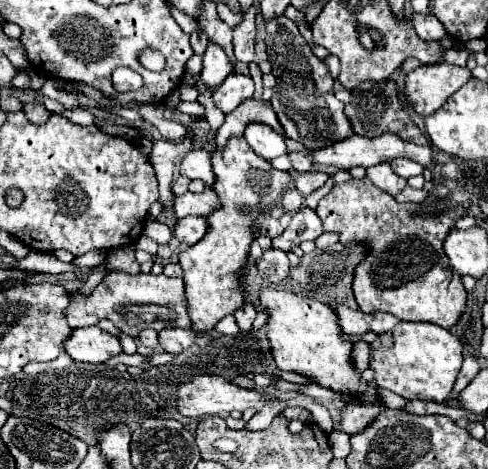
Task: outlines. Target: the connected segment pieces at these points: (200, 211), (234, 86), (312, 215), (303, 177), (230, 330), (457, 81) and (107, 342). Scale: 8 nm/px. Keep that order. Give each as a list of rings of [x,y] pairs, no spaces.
[[[206,188],[202,194],[192,194],[186,192],[182,196],[174,198],[174,216],[184,218],[184,216],[208,216],[210,210],[218,208],[218,200],[214,200],[214,192]]]
[[[228,74],[226,80],[214,88],[214,106],[220,108],[224,114],[232,112],[242,100],[254,96],[254,82],[242,74]]]
[[[300,208],[294,216],[290,226],[282,232],[282,236],[274,238],[274,248],[280,248],[288,252],[292,246],[298,246],[304,240],[316,240],[324,232],[322,222],[318,220],[316,212],[312,208]]]
[[[306,172],[306,174],[300,174],[294,180],[294,184],[296,184],[296,188],[298,188],[300,194],[308,196],[310,192],[318,190],[320,186],[324,186],[326,180],[328,180],[328,174],[324,174],[324,172]]]
[[[232,314],[226,316],[222,322],[218,322],[218,324],[216,324],[216,330],[222,332],[222,334],[238,334],[238,332],[240,332],[240,328],[238,328],[238,324],[234,322],[234,316],[232,316]]]
[[[454,64],[420,66],[406,76],[404,98],[420,118],[426,118],[434,114],[446,98],[460,90],[470,78],[472,74],[468,68]]]
[[[98,326],[78,328],[66,342],[66,352],[78,362],[100,364],[122,352],[120,340]]]

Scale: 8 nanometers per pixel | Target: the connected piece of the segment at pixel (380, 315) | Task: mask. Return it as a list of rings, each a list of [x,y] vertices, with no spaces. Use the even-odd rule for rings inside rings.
[[[374,312],[374,320],[372,320],[372,326],[370,326],[370,328],[372,328],[374,332],[378,332],[378,334],[384,334],[384,332],[392,332],[398,322],[400,322],[400,320],[394,318],[394,316],[388,314],[388,312]]]

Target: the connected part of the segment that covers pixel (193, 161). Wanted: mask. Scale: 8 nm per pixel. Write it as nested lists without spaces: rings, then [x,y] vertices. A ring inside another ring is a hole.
[[[202,148],[202,150],[192,150],[190,154],[186,154],[180,162],[180,174],[188,176],[190,180],[200,178],[204,180],[206,186],[210,186],[214,182],[214,172],[210,168],[210,154]]]

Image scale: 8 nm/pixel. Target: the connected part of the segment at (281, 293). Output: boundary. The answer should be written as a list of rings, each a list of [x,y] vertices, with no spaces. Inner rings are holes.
[[[262,288],[260,300],[270,314],[266,330],[278,368],[302,374],[308,380],[338,392],[344,404],[340,430],[344,430],[348,436],[366,430],[374,422],[374,418],[386,410],[386,406],[376,392],[378,390],[376,382],[374,380],[366,382],[362,378],[362,372],[356,368],[352,360],[354,344],[344,338],[336,312],[328,304],[310,300],[302,294],[292,294],[288,290]]]

